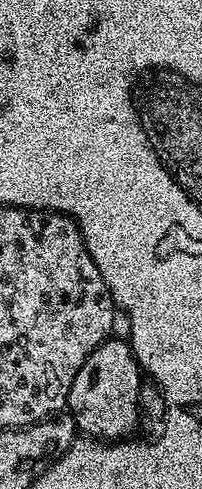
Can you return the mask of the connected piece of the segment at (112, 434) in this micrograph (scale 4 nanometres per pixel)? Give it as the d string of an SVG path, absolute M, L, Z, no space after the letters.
M110 337L87 360L83 368L75 372L75 380L69 389L67 410L72 425L93 440L121 440L137 426L137 397L141 394L142 371L133 357L128 341Z

